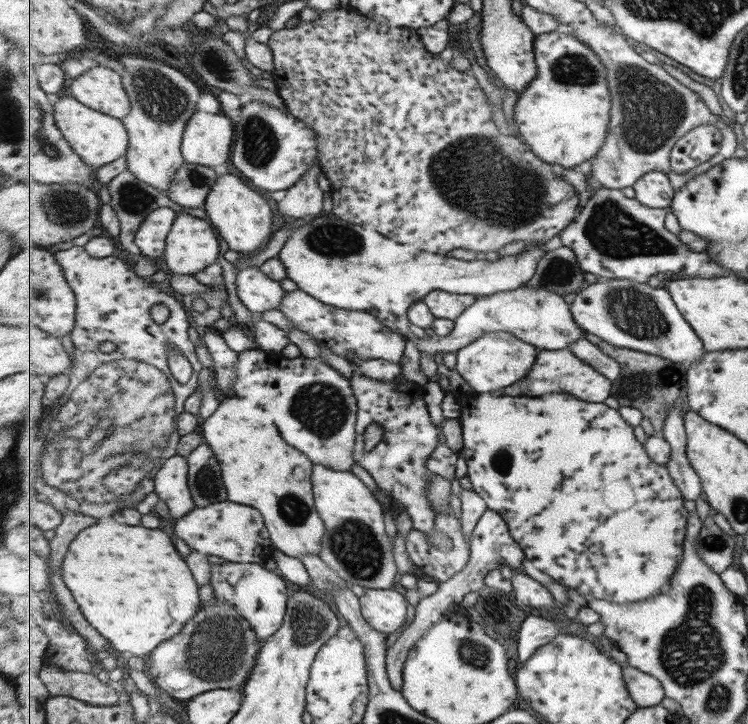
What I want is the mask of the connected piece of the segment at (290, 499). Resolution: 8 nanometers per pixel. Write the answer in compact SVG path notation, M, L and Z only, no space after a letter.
M225 397L211 418L201 420L200 430L223 466L228 500L261 511L273 545L285 554L300 559L305 554L320 556L326 523L315 504L315 464L301 450L287 444L269 414L247 398Z

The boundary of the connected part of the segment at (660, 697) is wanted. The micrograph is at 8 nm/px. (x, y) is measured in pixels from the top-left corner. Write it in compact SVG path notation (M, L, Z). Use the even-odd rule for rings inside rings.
M627 664L623 669L623 680L633 700L640 708L659 706L666 698L663 684L655 677Z

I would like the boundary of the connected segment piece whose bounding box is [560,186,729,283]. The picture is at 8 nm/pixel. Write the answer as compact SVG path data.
M596 187L579 217L571 222L560 239L572 248L585 273L601 279L628 279L648 283L659 273L678 277L715 278L729 275L707 252L695 252L679 240L679 235L666 228L668 209L643 206L636 198L627 198L619 189Z

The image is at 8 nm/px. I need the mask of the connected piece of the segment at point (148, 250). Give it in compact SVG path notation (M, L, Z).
M159 208L152 211L137 232L136 244L142 255L152 258L164 256L167 238L177 222L177 212L173 208Z

